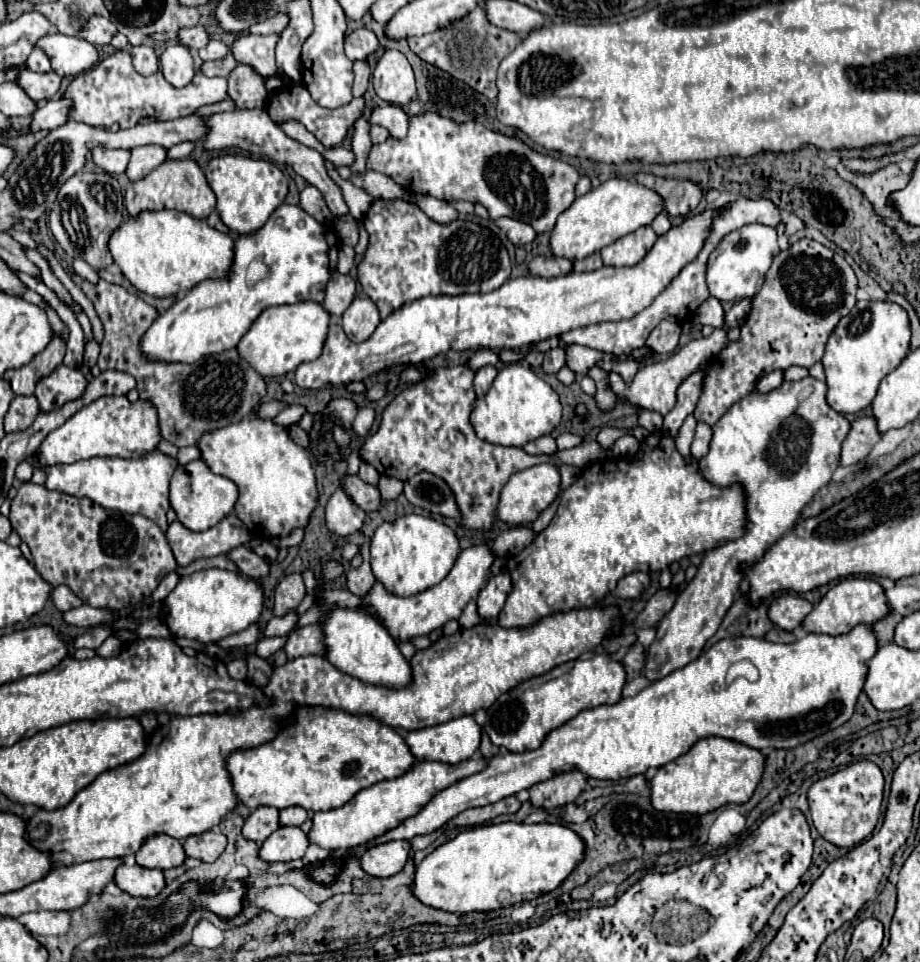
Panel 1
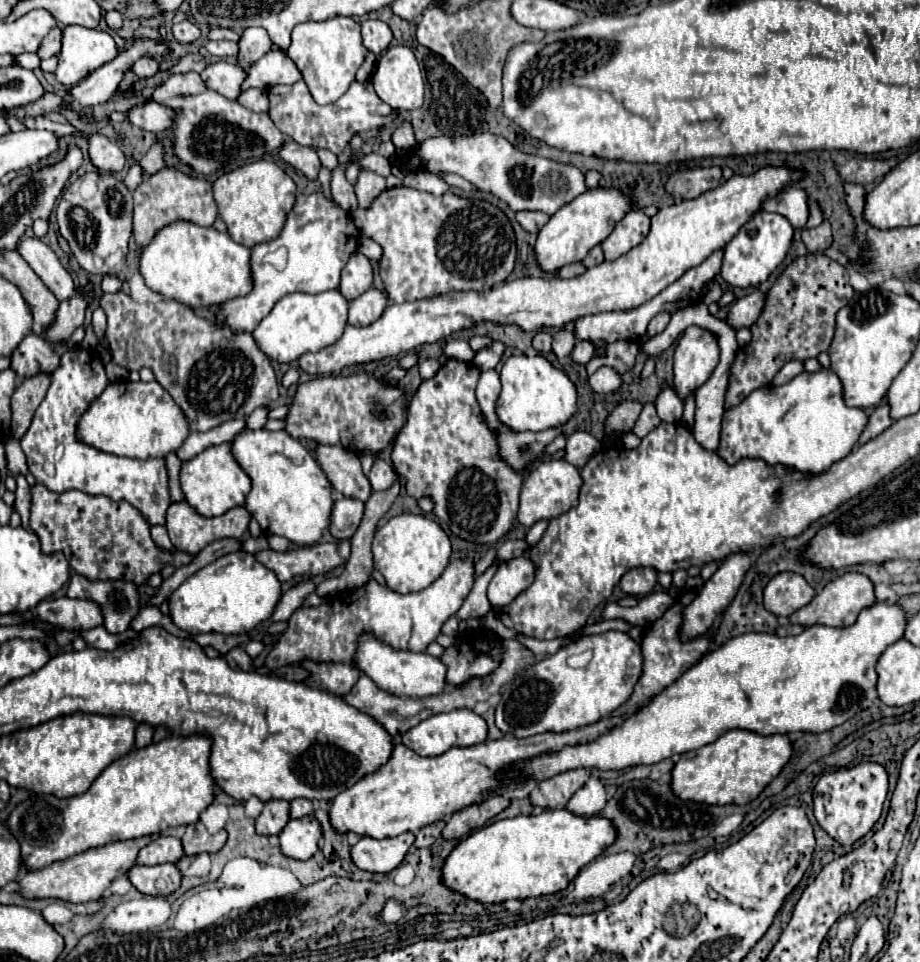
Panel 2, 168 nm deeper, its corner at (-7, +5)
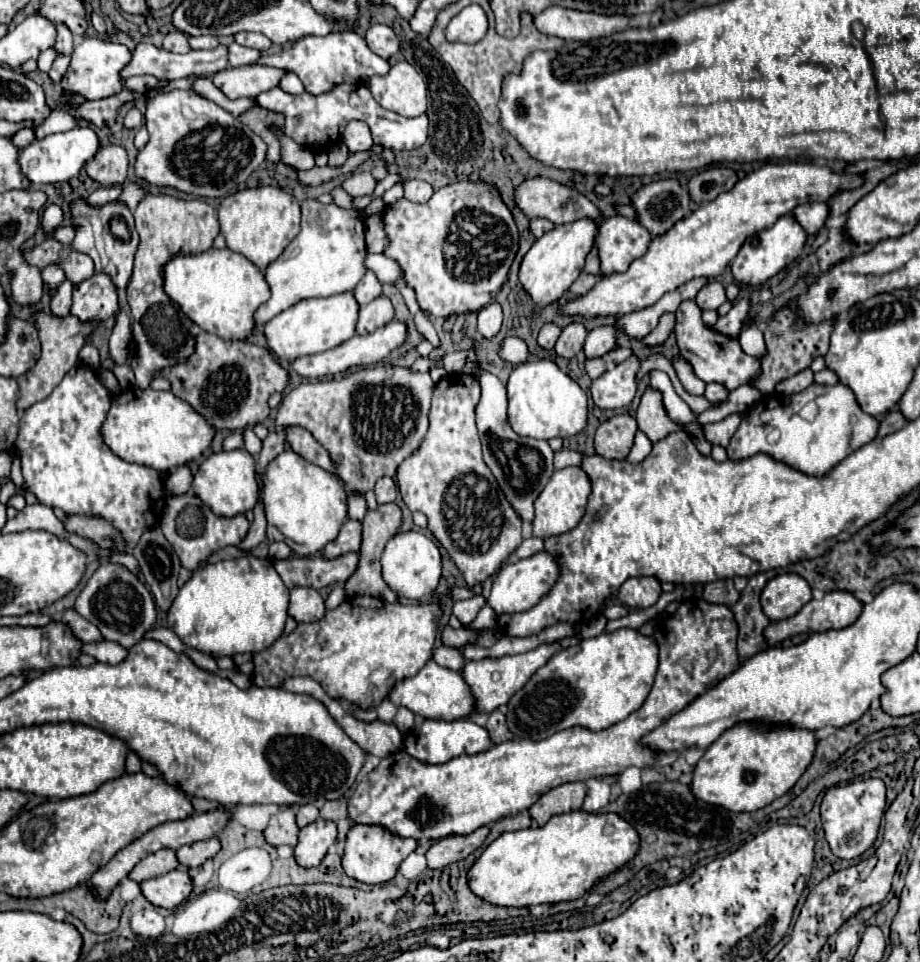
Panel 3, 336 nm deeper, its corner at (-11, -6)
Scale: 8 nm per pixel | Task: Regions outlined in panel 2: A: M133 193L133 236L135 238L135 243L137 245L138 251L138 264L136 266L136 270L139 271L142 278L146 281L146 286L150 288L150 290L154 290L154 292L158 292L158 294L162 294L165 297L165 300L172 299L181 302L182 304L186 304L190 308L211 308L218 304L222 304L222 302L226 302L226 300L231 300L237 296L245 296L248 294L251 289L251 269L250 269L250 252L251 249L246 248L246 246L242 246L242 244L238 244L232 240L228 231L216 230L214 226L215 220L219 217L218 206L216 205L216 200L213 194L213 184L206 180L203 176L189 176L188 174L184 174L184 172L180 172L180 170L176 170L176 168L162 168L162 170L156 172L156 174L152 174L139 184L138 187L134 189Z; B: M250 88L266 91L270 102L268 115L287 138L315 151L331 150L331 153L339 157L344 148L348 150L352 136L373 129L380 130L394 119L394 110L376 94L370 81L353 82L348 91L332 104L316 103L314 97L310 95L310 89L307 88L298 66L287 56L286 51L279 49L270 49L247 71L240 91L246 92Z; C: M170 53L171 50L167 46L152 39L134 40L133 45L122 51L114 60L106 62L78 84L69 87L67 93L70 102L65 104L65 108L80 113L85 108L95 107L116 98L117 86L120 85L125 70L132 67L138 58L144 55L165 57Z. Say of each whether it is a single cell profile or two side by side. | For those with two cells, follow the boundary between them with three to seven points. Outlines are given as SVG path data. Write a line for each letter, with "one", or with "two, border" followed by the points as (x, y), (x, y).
A: two, border (211, 226), (199, 225), (184, 219), (174, 220), (163, 225), (138, 252)
B: two, border (302, 79), (290, 84), (270, 85), (265, 90)
C: one

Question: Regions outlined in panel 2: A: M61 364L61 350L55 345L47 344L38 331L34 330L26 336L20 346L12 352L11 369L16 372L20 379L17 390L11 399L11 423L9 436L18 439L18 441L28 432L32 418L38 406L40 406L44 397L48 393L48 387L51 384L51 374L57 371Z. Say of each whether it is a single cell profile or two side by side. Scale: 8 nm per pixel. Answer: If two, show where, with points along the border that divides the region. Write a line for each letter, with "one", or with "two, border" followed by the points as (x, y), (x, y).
A: two, border (50, 375), (40, 372), (20, 380)

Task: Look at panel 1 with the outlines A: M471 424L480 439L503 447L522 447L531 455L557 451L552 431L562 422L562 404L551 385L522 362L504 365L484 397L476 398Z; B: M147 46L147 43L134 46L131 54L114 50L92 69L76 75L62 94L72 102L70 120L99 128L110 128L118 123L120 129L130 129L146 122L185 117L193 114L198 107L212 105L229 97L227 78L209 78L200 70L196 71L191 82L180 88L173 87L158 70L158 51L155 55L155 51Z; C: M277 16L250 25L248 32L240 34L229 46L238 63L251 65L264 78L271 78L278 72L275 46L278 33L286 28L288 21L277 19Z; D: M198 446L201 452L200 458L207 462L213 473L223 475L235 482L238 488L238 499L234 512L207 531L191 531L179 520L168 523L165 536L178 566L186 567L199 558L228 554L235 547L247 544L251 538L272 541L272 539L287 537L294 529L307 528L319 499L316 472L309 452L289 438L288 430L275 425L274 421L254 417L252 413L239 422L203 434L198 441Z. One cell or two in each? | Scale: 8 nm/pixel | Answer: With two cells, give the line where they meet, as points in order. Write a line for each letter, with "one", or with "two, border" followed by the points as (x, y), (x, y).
A: two, border (551, 434), (542, 434), (537, 438), (529, 440), (522, 447)
B: two, border (130, 54), (131, 64), (140, 74), (148, 76), (158, 70)
C: two, border (248, 32), (251, 34), (277, 34)
D: two, border (233, 513), (243, 525), (252, 537)

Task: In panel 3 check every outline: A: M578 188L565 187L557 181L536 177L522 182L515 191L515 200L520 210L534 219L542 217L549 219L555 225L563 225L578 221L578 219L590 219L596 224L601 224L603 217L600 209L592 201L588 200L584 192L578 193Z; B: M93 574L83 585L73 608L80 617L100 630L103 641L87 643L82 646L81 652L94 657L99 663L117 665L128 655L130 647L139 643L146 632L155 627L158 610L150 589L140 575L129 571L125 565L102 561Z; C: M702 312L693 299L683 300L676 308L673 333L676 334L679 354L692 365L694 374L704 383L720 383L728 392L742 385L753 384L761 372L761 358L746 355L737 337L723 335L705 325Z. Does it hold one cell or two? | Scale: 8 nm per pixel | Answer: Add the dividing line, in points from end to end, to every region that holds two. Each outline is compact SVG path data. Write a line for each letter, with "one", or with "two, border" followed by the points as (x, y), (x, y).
A: one
B: two, border (103, 640), (117, 642), (127, 650)
C: one

